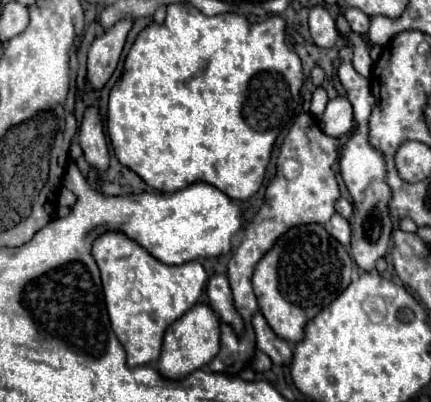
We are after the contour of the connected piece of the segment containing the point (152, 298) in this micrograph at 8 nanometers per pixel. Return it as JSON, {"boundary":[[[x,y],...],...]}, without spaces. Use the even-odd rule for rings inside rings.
{"boundary":[[[122,233],[100,235],[94,241],[92,255],[100,267],[112,331],[126,351],[128,367],[158,361],[166,327],[198,301],[208,281],[206,269],[198,261],[164,265]]]}

